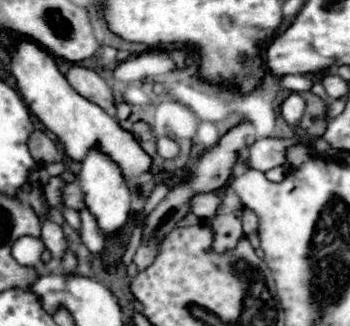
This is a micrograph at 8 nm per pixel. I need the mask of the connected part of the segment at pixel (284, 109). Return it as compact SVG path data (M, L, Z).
M292 94L292 96L288 96L288 98L282 102L282 106L280 106L280 112L282 112L282 116L286 118L286 122L290 122L290 124L296 124L296 122L302 118L302 114L304 114L304 108L306 108L306 102L304 102L304 98L302 98L300 94Z

